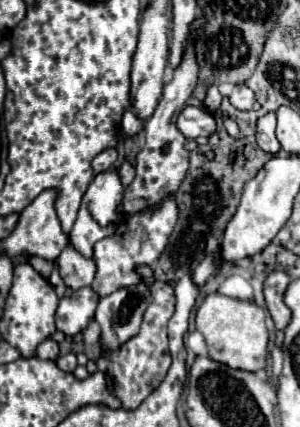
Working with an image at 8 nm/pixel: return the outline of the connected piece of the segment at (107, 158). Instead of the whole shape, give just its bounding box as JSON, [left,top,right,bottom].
[92,148,118,174]

